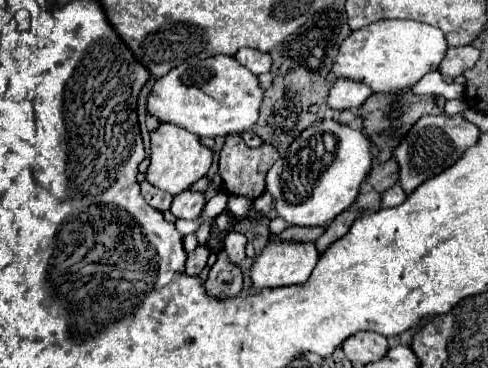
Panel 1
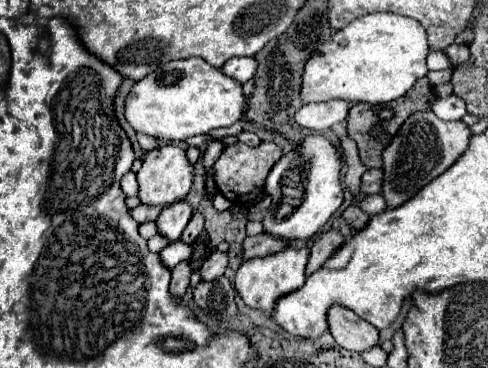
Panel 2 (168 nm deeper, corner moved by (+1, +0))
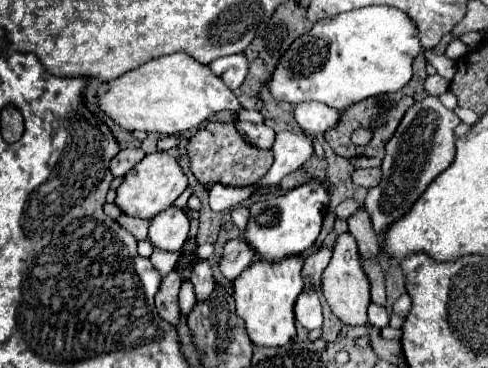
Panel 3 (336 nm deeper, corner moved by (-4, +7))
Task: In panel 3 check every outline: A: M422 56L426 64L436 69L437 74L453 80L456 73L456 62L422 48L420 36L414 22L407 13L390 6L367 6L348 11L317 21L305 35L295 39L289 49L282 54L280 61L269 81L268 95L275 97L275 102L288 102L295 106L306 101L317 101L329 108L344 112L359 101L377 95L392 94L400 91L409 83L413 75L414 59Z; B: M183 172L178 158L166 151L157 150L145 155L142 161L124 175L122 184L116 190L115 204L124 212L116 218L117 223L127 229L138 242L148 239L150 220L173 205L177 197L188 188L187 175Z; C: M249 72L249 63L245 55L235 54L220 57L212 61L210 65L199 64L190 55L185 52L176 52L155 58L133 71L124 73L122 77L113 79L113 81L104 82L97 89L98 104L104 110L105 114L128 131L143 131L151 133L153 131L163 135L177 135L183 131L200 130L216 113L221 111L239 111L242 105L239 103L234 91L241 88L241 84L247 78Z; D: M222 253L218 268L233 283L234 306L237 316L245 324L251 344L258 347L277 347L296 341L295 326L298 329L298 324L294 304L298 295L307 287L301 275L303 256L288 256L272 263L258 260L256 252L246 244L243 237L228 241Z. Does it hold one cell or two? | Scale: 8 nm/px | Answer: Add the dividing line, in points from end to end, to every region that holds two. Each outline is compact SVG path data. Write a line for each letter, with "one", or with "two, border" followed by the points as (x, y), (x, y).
A: one
B: two, border (123, 213), (136, 217), (149, 220)
C: two, border (209, 65), (221, 79), (233, 91)
D: two, border (256, 259), (243, 270), (231, 280)

